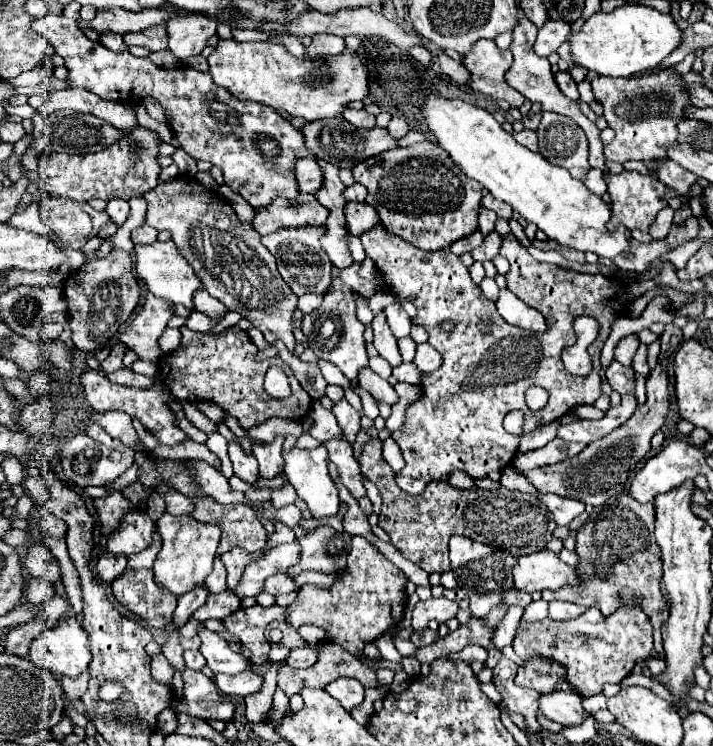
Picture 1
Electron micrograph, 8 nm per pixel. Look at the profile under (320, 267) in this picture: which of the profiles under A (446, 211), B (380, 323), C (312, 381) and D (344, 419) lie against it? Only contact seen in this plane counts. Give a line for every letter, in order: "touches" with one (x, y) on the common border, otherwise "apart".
A: apart
B: apart
C: apart
D: apart

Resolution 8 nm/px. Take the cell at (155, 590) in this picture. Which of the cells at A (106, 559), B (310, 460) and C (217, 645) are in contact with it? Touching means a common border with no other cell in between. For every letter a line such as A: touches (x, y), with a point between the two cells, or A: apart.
A: touches (119, 574)
B: apart
C: apart

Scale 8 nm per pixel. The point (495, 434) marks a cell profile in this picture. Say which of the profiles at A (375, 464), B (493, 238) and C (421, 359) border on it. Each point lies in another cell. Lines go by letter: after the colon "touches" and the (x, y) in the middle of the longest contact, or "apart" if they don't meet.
A: touches (421, 490)
B: touches (500, 245)
C: touches (440, 356)

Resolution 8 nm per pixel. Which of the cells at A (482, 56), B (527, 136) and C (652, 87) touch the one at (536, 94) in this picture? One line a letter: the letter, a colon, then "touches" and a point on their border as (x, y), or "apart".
A: touches (506, 79)
B: apart
C: touches (603, 154)

